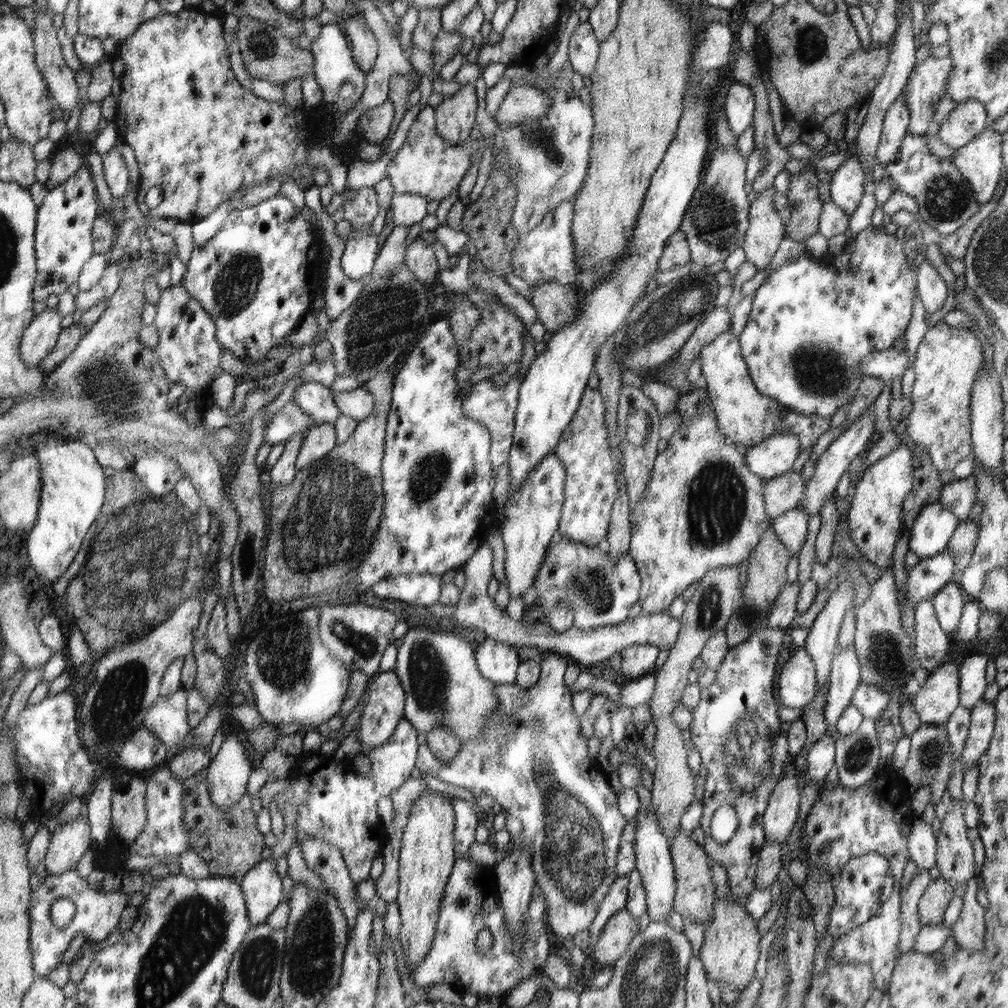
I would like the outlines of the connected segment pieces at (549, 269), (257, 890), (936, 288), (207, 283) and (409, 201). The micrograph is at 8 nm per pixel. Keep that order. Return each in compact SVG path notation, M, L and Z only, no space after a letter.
M565 201L551 210L532 232L521 234L519 245L514 249L511 260L513 273L528 281L532 287L539 286L548 280L564 286L576 283L579 278L579 269L575 255L574 235L571 231L573 224L574 203Z
M264 859L241 883L247 900L247 914L254 925L262 925L282 902L282 880L276 874L274 859Z
M922 259L918 270L917 294L922 300L927 316L931 317L946 304L950 288L927 260Z
M274 196L255 206L242 206L225 217L223 227L202 247L196 246L189 261L182 284L202 303L204 310L219 327L219 341L244 364L262 362L274 344L285 342L292 328L309 312L314 296L320 293L326 266L320 258L320 248L314 244L312 224L298 212L292 200Z
M395 194L389 206L389 223L391 226L410 227L421 222L428 214L428 200L416 194Z

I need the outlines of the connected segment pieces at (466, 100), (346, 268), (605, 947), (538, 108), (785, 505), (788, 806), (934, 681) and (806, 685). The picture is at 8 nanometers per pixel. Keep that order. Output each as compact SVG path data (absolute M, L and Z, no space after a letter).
M462 85L461 89L454 96L444 96L444 100L435 108L436 127L452 146L462 146L472 136L471 131L476 127L477 102L474 85Z
M365 224L354 229L356 236L347 239L341 267L348 278L363 278L373 272L382 239L379 236L372 236L370 226L371 224Z
M626 908L620 910L607 923L600 940L594 944L591 958L603 966L612 966L622 959L639 930L638 920L634 919L630 911Z
M530 85L512 87L506 93L496 114L495 120L500 125L520 124L527 118L541 118L551 106L550 97L547 97L539 88Z
M791 471L767 481L764 491L766 512L771 519L794 510L801 502L805 480L798 471Z
M790 765L776 784L769 796L769 801L763 814L763 827L766 841L785 845L794 822L798 818L800 808L800 790L798 790L798 775L796 767Z
M954 662L944 663L939 670L930 673L928 679L915 694L912 700L915 711L919 714L919 719L926 724L946 725L950 720L950 715L959 705L960 676L958 676L958 665Z
M798 647L778 674L778 696L782 705L800 711L817 695L815 669L814 659L804 647Z

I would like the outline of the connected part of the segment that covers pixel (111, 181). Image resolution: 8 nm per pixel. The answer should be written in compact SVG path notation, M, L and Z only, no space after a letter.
M112 148L108 153L101 155L103 162L103 176L110 192L115 199L123 199L128 189L129 168L117 148Z

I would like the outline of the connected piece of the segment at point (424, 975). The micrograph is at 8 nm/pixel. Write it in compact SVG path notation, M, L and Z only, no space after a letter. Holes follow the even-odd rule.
M459 797L454 798L455 809L455 849L457 850L457 863L452 870L452 882L448 882L448 894L444 894L444 910L440 912L440 934L436 934L436 946L432 946L428 951L427 958L419 962L412 970L411 982L416 983L419 987L429 987L433 984L450 984L458 994L463 995L466 992L482 996L483 994L493 994L500 997L502 1001L503 993L516 985L521 984L522 980L530 978L535 974L544 974L544 966L548 966L548 958L552 958L552 954L556 954L556 938L552 938L551 927L548 926L548 902L543 896L542 890L537 890L536 898L532 898L531 908L528 910L528 935L531 936L531 944L522 952L516 954L515 944L508 934L508 926L504 920L504 910L500 906L500 894L492 894L486 902L486 896L482 894L482 890L478 886L472 886L470 876L474 874L474 864L468 856L469 848L475 843L474 833L480 821L480 811L472 802L464 801ZM487 930L492 934L494 939L492 950L486 954L477 952L476 940L481 931Z

